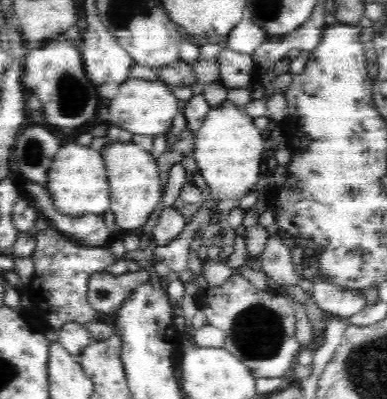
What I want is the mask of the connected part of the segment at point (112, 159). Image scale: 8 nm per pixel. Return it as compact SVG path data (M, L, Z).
M110 141L102 153L110 190L110 207L115 215L117 235L139 232L162 197L157 161L132 141Z

